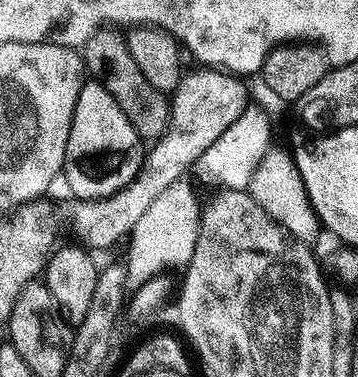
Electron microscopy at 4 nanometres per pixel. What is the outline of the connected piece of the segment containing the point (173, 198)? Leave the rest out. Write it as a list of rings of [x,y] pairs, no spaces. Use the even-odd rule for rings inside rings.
[[[182,179],[171,183],[151,208],[135,223],[132,233],[127,238],[129,261],[124,262],[128,284],[138,287],[153,277],[162,276],[164,269],[177,269],[189,264],[195,251],[195,239],[201,232],[201,209],[188,180]]]

